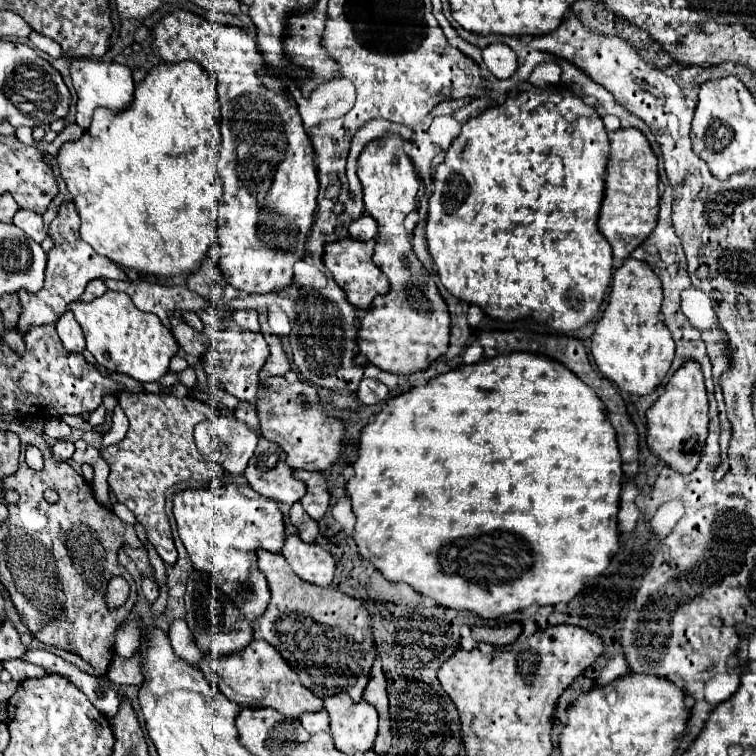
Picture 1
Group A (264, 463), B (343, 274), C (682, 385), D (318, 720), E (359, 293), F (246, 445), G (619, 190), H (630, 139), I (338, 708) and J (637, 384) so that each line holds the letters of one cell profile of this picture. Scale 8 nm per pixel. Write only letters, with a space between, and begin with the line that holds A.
A
B E
C
D
F
G H
I
J

